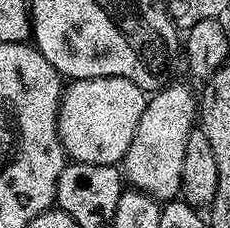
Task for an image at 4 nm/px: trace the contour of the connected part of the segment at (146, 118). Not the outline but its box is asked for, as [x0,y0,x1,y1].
[121,83,197,203]

